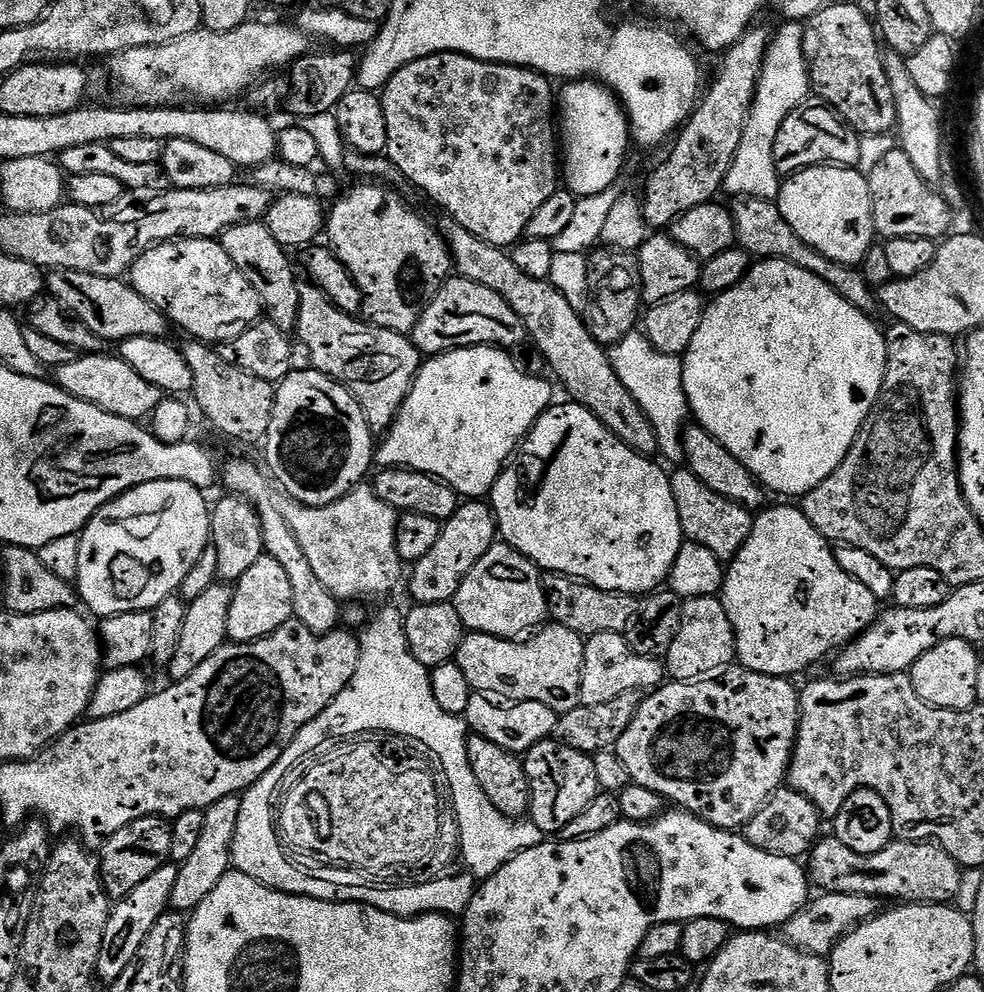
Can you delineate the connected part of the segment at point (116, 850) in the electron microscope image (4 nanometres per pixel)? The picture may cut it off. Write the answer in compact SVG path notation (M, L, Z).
M147 816L130 822L130 826L122 826L118 834L105 840L98 852L100 861L100 881L104 884L104 893L109 901L117 902L126 899L152 875L152 873L171 861L170 838L172 825L165 817Z

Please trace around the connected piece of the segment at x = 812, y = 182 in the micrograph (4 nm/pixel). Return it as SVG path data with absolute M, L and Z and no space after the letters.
M818 164L815 168L801 168L781 183L778 203L782 210L782 218L786 218L786 222L794 226L794 234L798 234L798 238L802 238L806 246L814 246L818 254L839 264L863 265L865 254L872 249L877 239L868 178L855 167Z

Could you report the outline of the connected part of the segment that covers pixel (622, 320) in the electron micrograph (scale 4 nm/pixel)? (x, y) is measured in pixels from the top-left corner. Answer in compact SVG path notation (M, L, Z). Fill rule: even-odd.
M607 246L588 256L588 283L586 285L586 323L598 343L611 346L637 331L642 316L644 287L640 273L639 255L618 252ZM601 251L601 252L600 252Z

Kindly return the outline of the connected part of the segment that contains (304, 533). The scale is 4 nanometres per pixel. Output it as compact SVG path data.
M371 486L355 488L338 502L326 506L288 502L283 510L314 575L337 600L347 602L355 596L388 596L399 584L401 587L402 561L396 545L398 513L386 506Z

